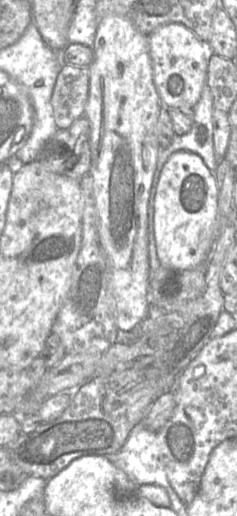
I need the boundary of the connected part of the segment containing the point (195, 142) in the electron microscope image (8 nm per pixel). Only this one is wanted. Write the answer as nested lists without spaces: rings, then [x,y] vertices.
[[[205,83],[200,99],[193,106],[193,124],[191,129],[182,135],[175,134],[168,147],[161,148],[153,178],[158,182],[160,173],[168,158],[177,151],[184,150],[199,155],[205,165],[214,173],[218,161],[213,145],[213,98],[209,86]]]

